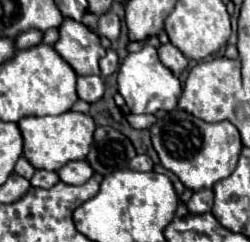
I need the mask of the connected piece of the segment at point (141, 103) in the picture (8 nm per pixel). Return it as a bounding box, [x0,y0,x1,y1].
[100,46,182,114]

